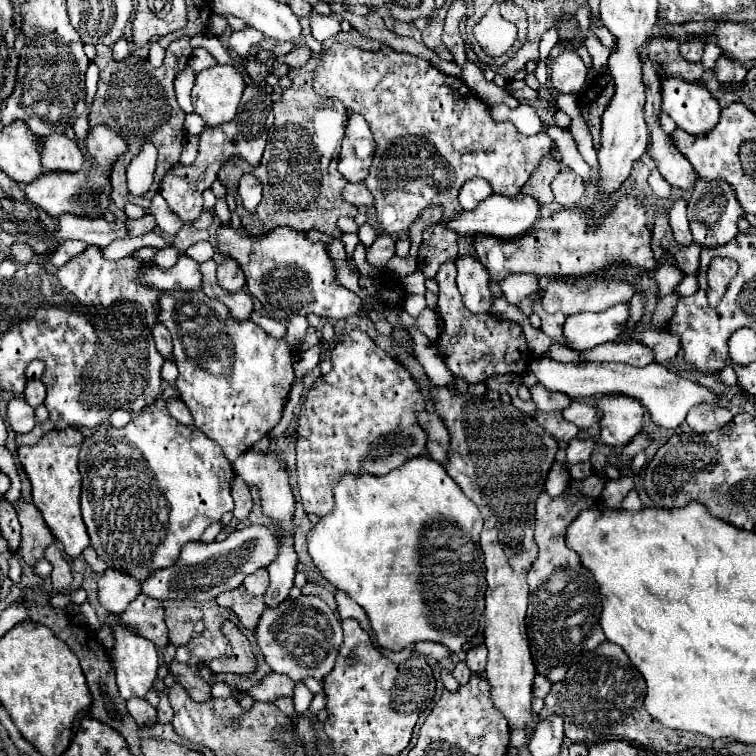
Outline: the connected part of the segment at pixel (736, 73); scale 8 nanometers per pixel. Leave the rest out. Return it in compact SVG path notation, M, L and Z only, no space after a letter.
M721 56L717 62L715 62L715 78L721 82L721 84L739 84L743 80L743 76L747 74L747 68L741 66L739 62L727 58L727 56Z

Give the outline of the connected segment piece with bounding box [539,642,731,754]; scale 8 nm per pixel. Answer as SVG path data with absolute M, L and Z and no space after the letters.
M603 642L595 650L583 654L581 660L567 670L563 682L555 682L551 686L551 692L545 698L545 708L541 710L539 718L547 720L549 716L561 716L565 722L565 736L571 742L579 742L579 744L595 744L595 742L617 738L617 740L641 744L643 748L649 750L661 750L669 754L693 746L707 748L707 744L711 748L731 750L729 742L721 742L721 740L707 742L705 736L671 730L659 724L645 712L643 698L645 698L645 680L639 674L639 670L631 664L623 648L619 648L613 642Z

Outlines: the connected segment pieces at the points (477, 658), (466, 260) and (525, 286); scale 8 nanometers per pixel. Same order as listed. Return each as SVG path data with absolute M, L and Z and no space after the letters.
M479 644L467 652L467 666L471 668L471 672L481 672L485 668L485 662L487 662L485 644Z
M463 256L455 262L457 266L457 288L461 292L463 304L479 314L479 312L489 312L491 302L495 296L489 292L489 276L483 264L471 256Z
M515 274L515 276L507 276L501 284L503 288L503 296L507 298L509 304L519 304L519 298L527 298L529 294L535 292L537 286L537 278L531 274Z

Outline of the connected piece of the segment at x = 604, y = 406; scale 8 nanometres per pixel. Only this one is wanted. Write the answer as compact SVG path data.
M605 396L599 400L599 410L603 412L601 416L601 432L599 432L599 442L607 446L625 446L629 444L637 434L643 432L643 416L645 410L639 404L639 400L629 398L629 396Z

